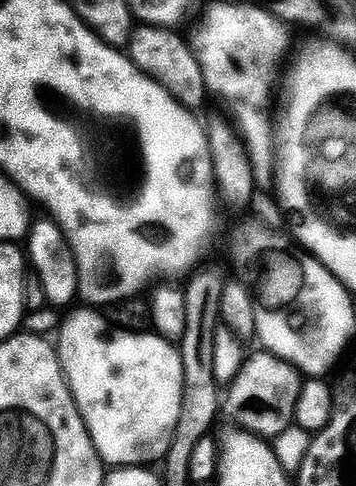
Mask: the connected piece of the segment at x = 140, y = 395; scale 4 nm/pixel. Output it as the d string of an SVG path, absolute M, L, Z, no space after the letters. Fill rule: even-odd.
M84 305L79 309L81 311L69 310L60 327L58 354L68 387L82 413L96 452L112 469L159 464L171 448L183 405L182 357L177 344L163 335L117 329L91 306Z

